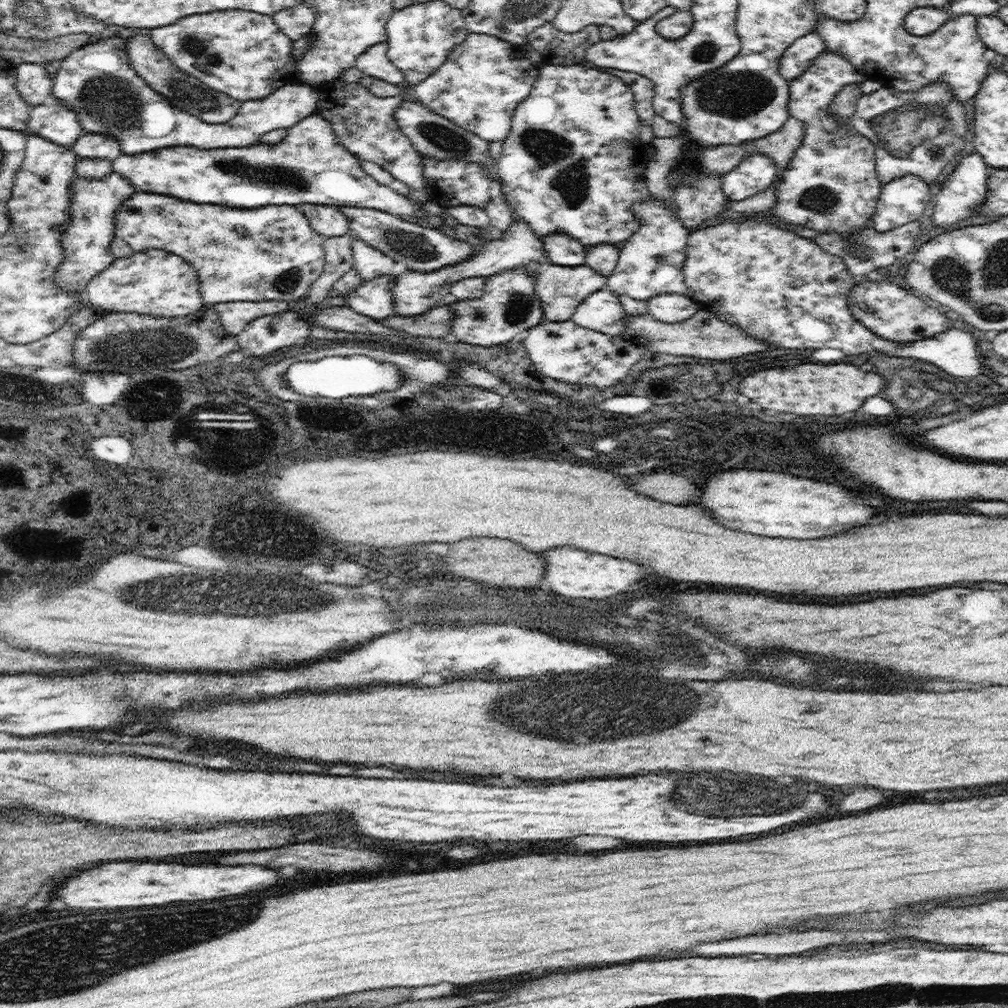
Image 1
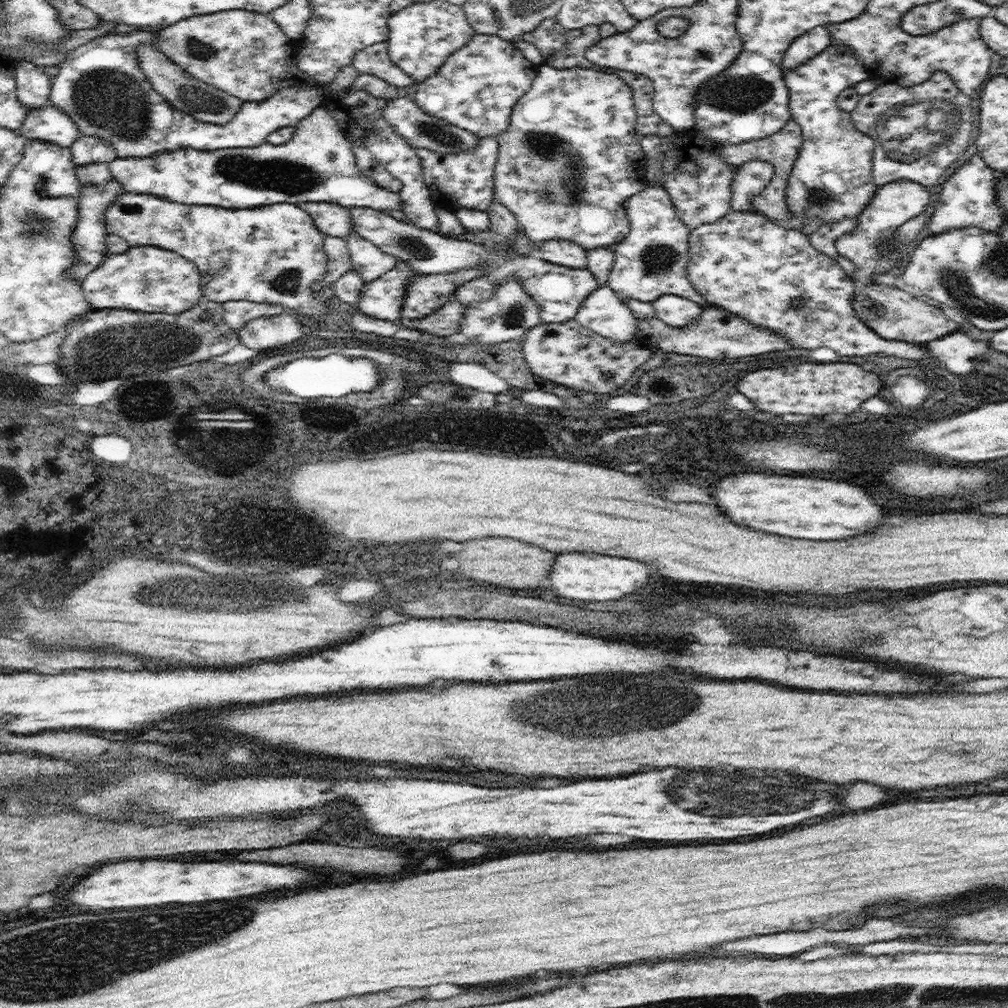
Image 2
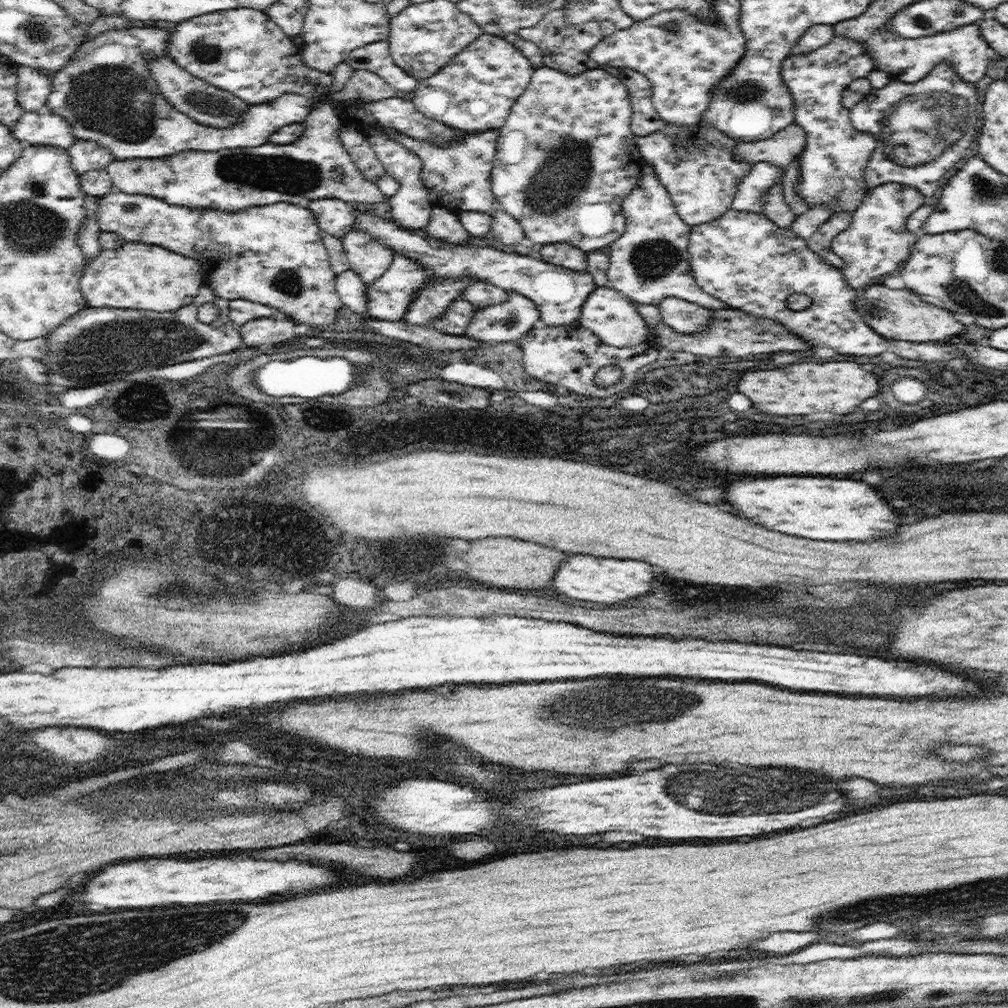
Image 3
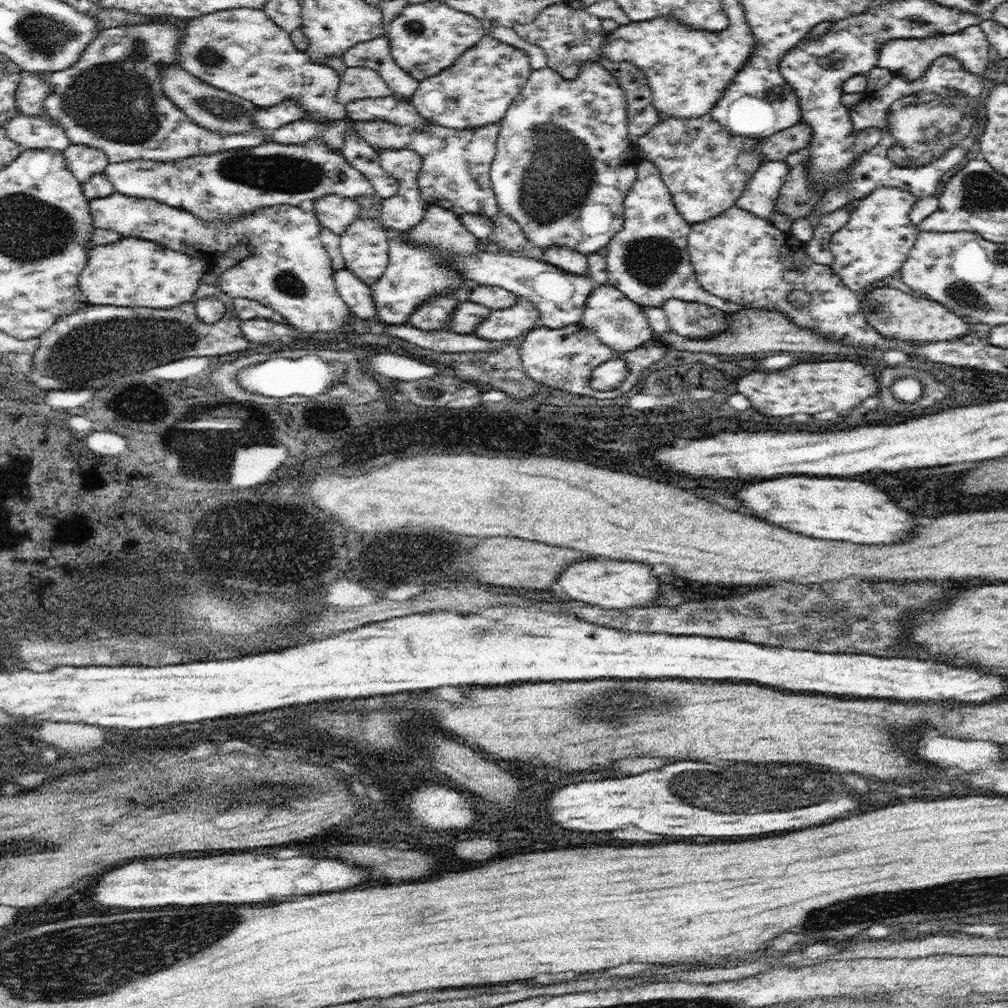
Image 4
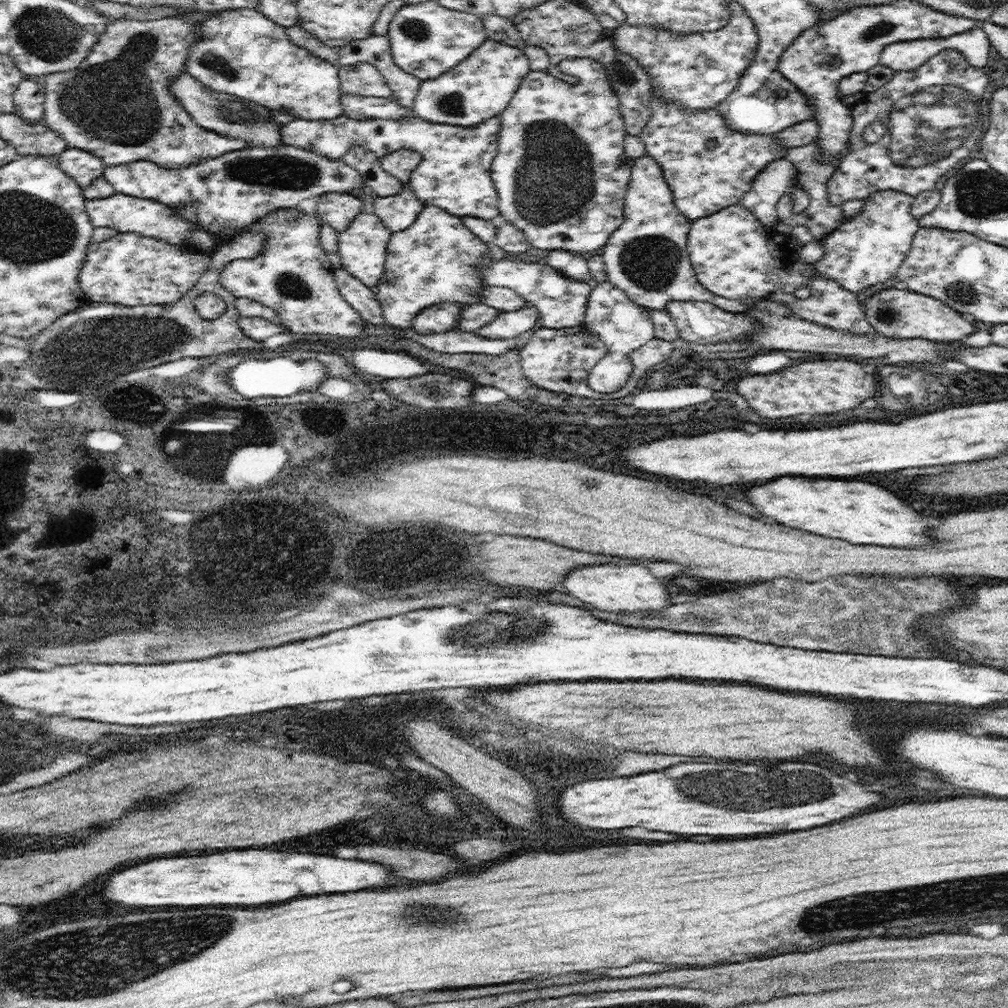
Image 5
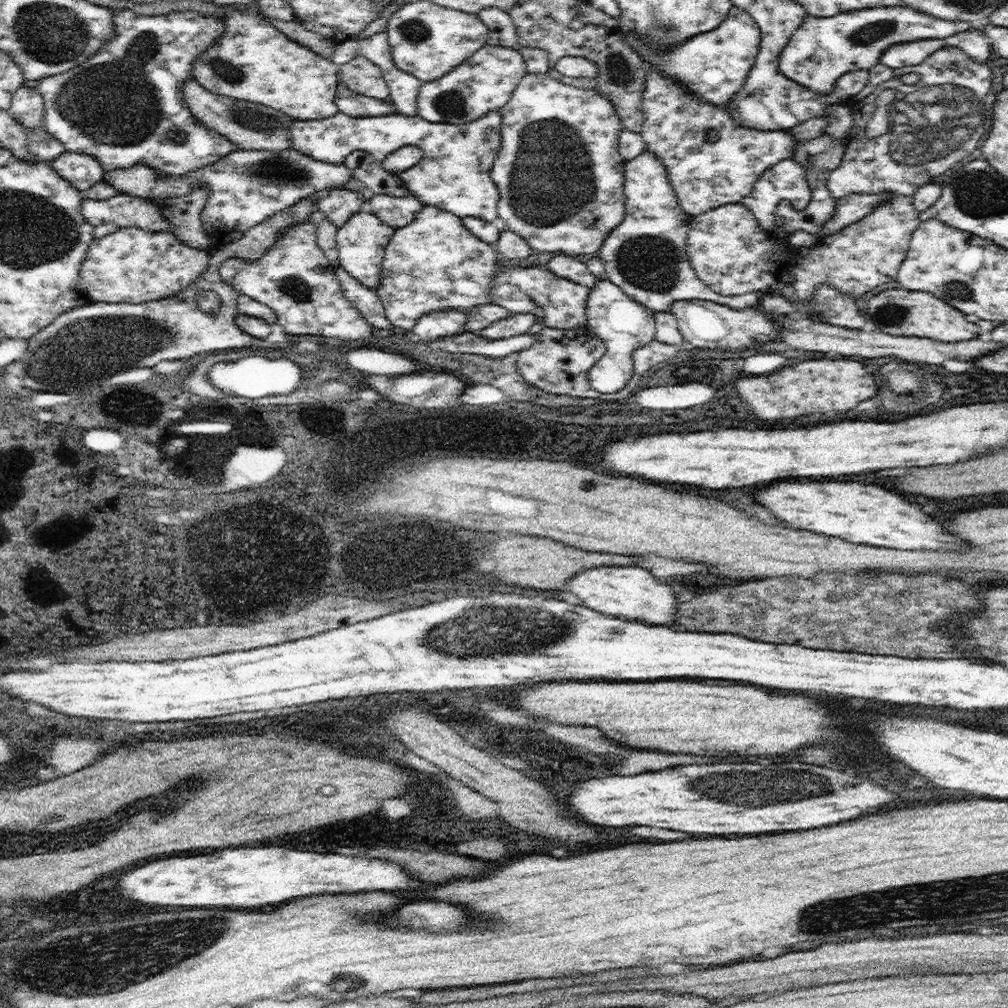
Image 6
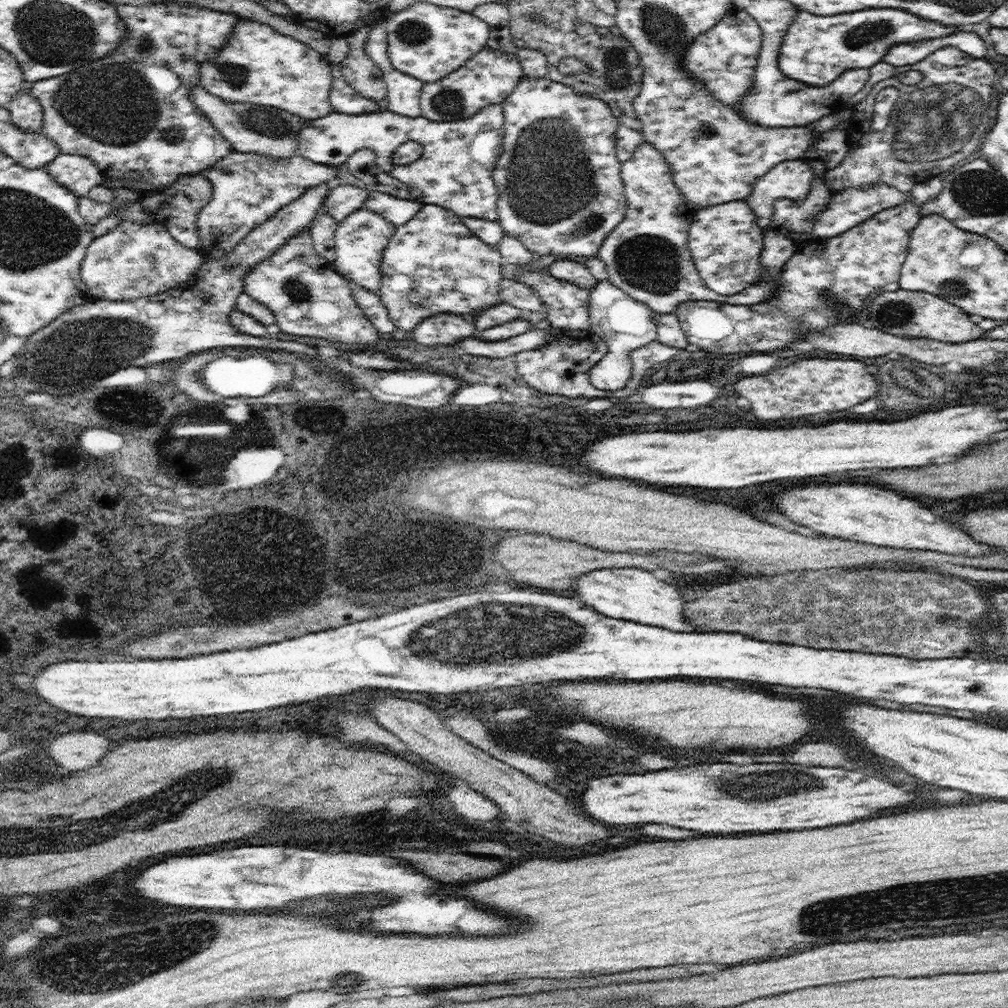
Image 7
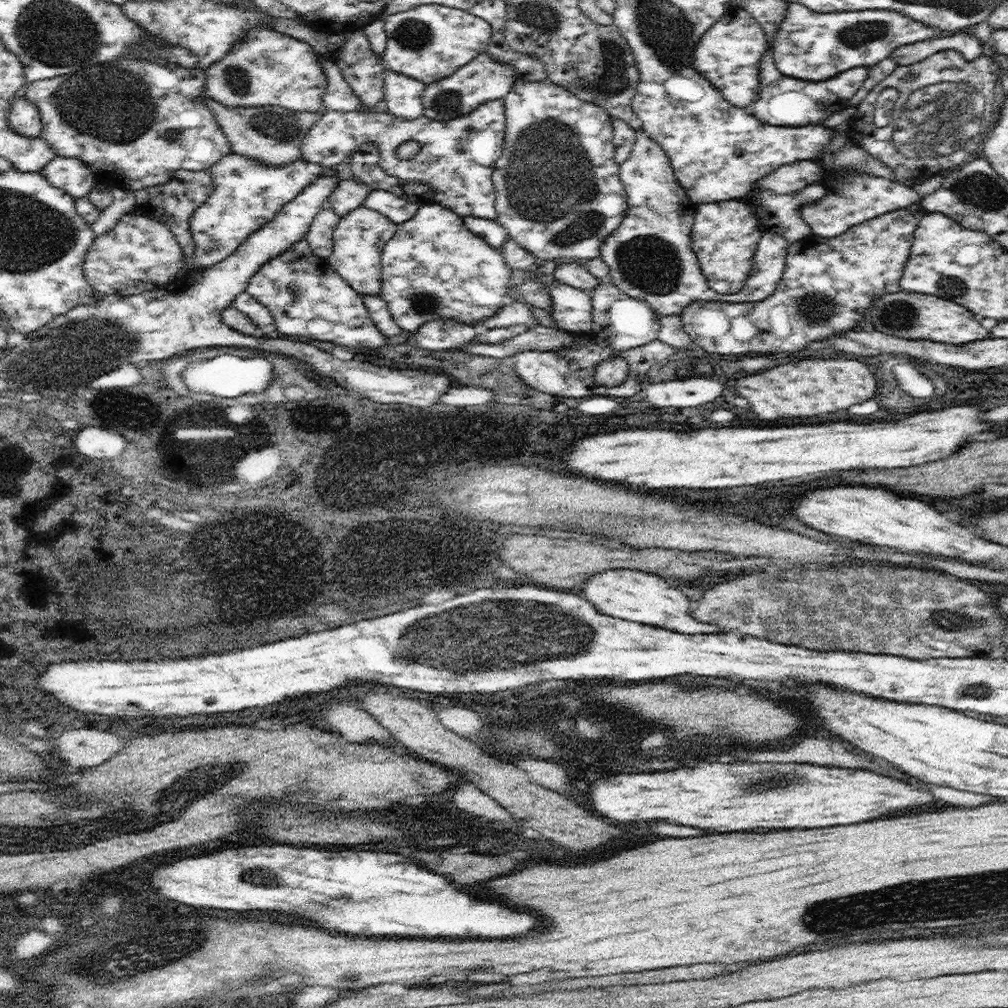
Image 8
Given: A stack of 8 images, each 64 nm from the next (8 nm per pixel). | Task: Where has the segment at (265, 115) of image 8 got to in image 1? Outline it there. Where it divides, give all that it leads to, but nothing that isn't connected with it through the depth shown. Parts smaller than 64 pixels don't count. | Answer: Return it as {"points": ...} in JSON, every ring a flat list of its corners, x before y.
{"points":[[137,35,128,38,126,54,129,63,150,88,170,100,175,108,197,116,208,124,222,124,228,122,238,114,242,102,223,92,210,88,207,84,194,78,191,74,177,67,158,47,153,44,151,36]]}

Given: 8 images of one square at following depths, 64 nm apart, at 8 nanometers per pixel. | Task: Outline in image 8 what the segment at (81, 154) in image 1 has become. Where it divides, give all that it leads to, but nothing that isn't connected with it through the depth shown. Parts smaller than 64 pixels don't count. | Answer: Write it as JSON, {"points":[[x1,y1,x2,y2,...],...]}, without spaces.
{"points":[[55,156,40,171,50,184,61,188,75,199,87,196,95,183,98,183,95,172,77,158]]}

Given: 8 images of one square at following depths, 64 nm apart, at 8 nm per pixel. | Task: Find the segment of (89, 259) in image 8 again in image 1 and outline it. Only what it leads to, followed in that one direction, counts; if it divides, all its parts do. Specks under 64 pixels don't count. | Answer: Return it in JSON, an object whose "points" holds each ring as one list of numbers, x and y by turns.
{"points":[[148,248,136,250,128,258,114,262,88,282,84,296,90,305,104,311,137,312,154,316,196,314,205,304,194,267,181,256]]}

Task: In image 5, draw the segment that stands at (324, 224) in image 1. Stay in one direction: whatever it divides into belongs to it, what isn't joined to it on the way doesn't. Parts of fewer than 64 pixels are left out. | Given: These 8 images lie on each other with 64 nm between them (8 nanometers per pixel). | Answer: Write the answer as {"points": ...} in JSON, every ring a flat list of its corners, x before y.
{"points":[[346,192,322,194,316,206,323,222,338,233,348,228,356,216,364,211,362,200]]}

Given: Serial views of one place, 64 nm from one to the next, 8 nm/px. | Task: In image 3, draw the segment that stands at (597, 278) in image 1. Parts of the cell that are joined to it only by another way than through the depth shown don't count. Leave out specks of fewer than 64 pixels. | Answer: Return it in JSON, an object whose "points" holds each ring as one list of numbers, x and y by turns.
{"points":[[357,210,355,224,393,252,401,252,404,256,417,260,429,276,440,276,444,279,470,277,471,283,489,282,506,291,513,290,527,296,534,301,539,310,539,317,548,326,569,325,578,321,584,301,597,287,593,276,587,270,571,271,530,255,508,253,484,246,444,244,441,240,427,235,424,229,409,229,397,225,392,219,380,218,376,213]]}

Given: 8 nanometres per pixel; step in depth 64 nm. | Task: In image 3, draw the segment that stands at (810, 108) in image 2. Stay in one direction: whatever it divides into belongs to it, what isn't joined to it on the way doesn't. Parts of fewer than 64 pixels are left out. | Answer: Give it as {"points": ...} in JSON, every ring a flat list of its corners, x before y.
{"points":[[834,35,832,36,832,41,828,43,828,45,822,48,815,48,810,52,801,52,801,54,790,54,788,57,784,59,783,65,781,66,781,75,784,79,784,84,790,89,790,92,793,96,794,101,794,118,795,122,802,126,802,128,806,132,806,145,799,156,799,177,797,180,797,194,803,198,806,202,809,202,810,207,817,206,817,204,823,204,823,206,827,206,832,213,834,212,853,212,858,208,860,202,864,196,868,194,869,188,867,187,866,179,864,179,864,169,868,166,869,158,872,156,874,152,875,146,877,144,877,140,873,134,869,132,862,132,856,130,852,121,849,117,849,110,846,109,841,104,841,96,845,89,849,88,849,84,858,78,868,78,869,74,874,68,874,64,872,64,872,59,870,55,865,52,864,43,860,43,860,41,856,41,856,39,852,37,844,37,844,35]]}

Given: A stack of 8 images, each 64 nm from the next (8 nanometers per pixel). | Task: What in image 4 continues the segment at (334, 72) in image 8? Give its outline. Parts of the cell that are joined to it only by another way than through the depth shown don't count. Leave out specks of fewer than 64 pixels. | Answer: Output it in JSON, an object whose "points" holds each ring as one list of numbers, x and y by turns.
{"points":[[396,96,351,100,345,110,352,121,382,120,412,128,427,128,430,123,410,102]]}

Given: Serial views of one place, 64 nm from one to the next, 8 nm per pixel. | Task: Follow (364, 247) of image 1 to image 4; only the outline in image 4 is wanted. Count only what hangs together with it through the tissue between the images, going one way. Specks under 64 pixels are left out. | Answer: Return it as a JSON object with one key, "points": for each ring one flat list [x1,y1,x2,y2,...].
{"points":[[359,216,342,234,340,252,345,268,371,287,389,263,390,232,377,218]]}

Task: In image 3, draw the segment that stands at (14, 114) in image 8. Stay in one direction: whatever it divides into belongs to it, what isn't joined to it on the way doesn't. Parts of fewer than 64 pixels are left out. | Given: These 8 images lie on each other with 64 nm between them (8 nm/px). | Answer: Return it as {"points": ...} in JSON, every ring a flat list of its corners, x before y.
{"points":[[18,67,17,101,25,112,44,111,50,91,51,81,38,69]]}

